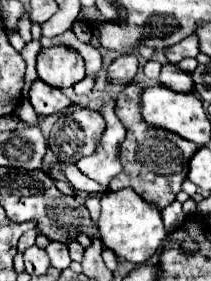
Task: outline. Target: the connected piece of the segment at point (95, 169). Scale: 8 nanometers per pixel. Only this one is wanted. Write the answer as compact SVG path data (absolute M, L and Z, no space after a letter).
M115 100L105 102L97 110L105 122L107 130L101 138L101 144L97 144L97 150L91 156L85 156L77 162L77 168L87 176L93 178L95 182L107 186L113 176L121 172L121 162L119 162L119 146L125 138L125 126L119 122L115 116Z

